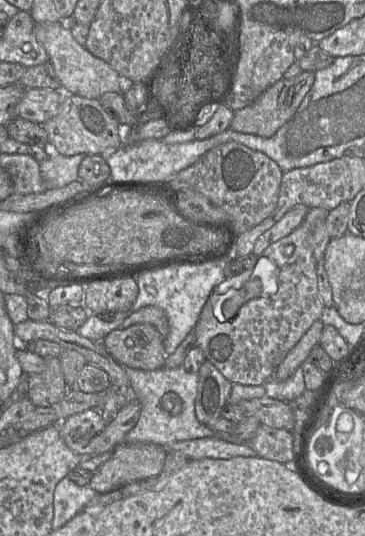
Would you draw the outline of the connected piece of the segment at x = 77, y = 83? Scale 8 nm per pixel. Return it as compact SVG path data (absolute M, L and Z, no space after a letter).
M73 16L57 22L34 22L34 34L44 47L65 94L75 94L89 99L99 99L107 92L124 92L124 81L119 73L106 61L96 57L80 45L71 34L75 23Z

